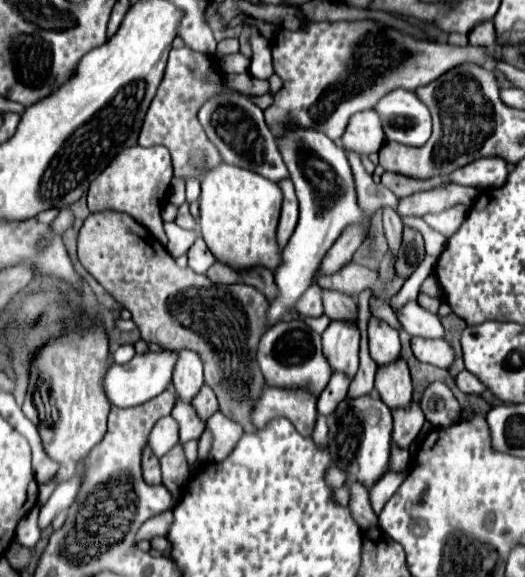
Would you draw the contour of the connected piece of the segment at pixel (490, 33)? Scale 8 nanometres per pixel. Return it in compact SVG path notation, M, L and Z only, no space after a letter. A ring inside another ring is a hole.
M484 21L480 25L476 25L470 33L468 33L470 45L476 47L492 47L494 39L496 39L496 31L494 31L494 23L492 21Z

